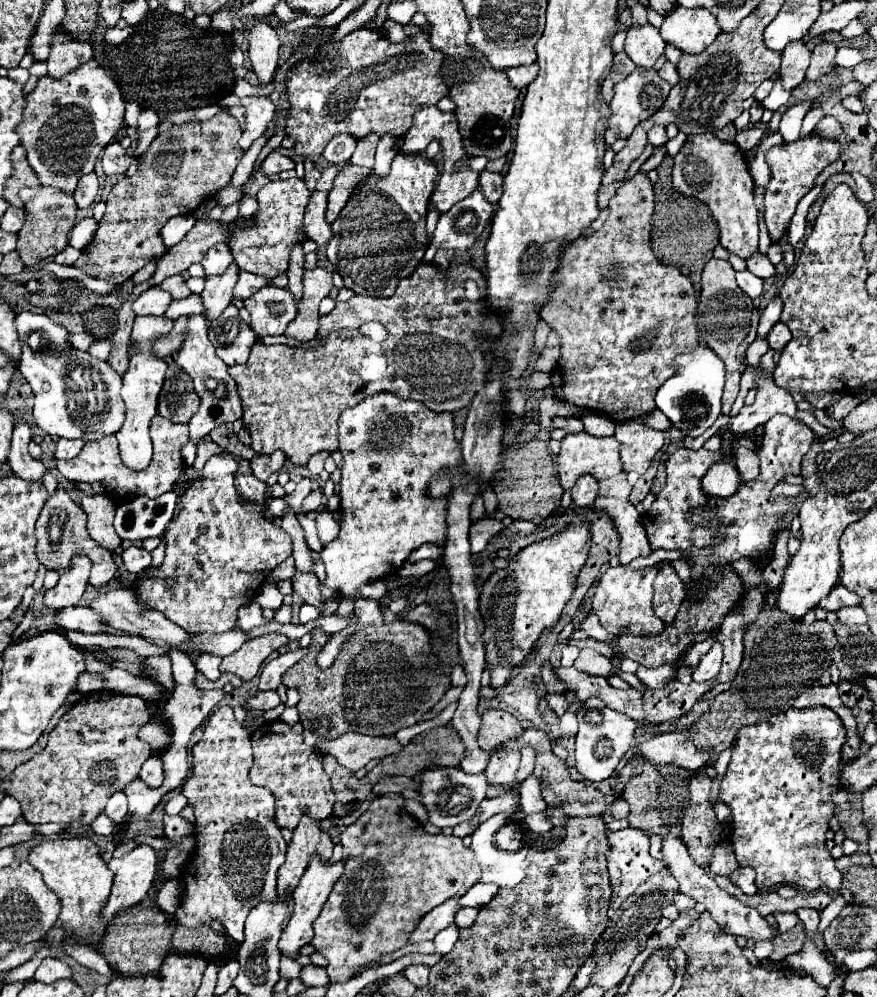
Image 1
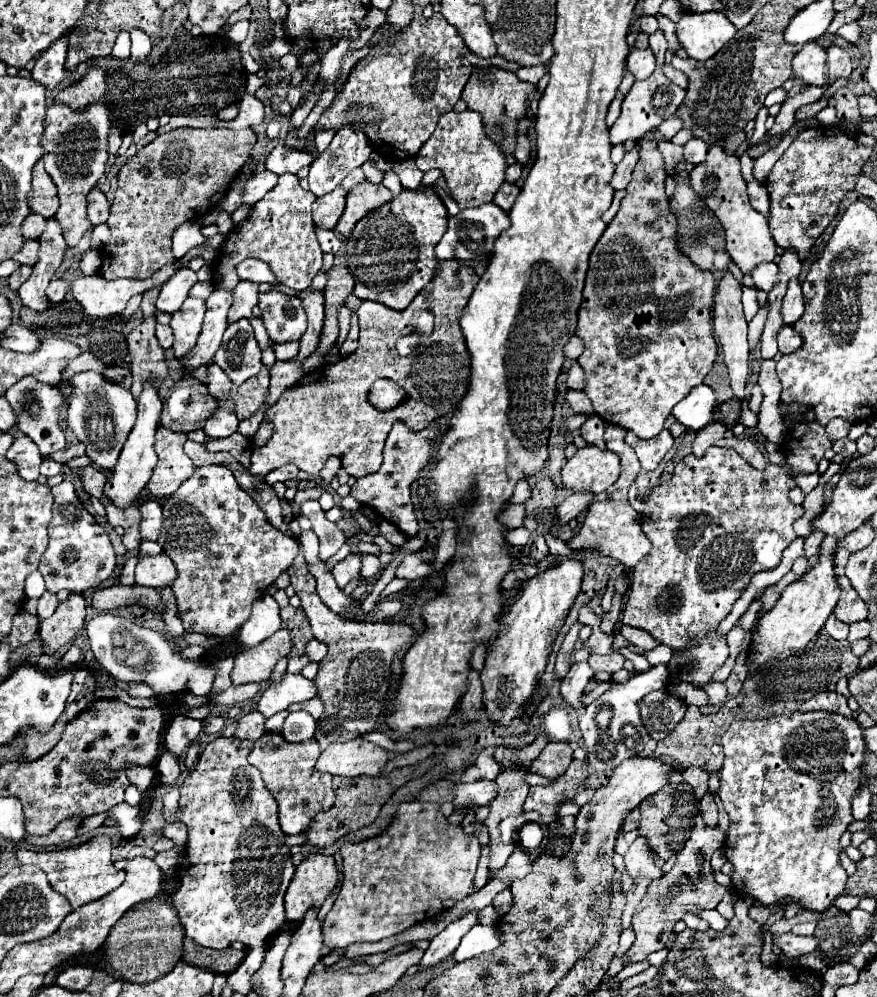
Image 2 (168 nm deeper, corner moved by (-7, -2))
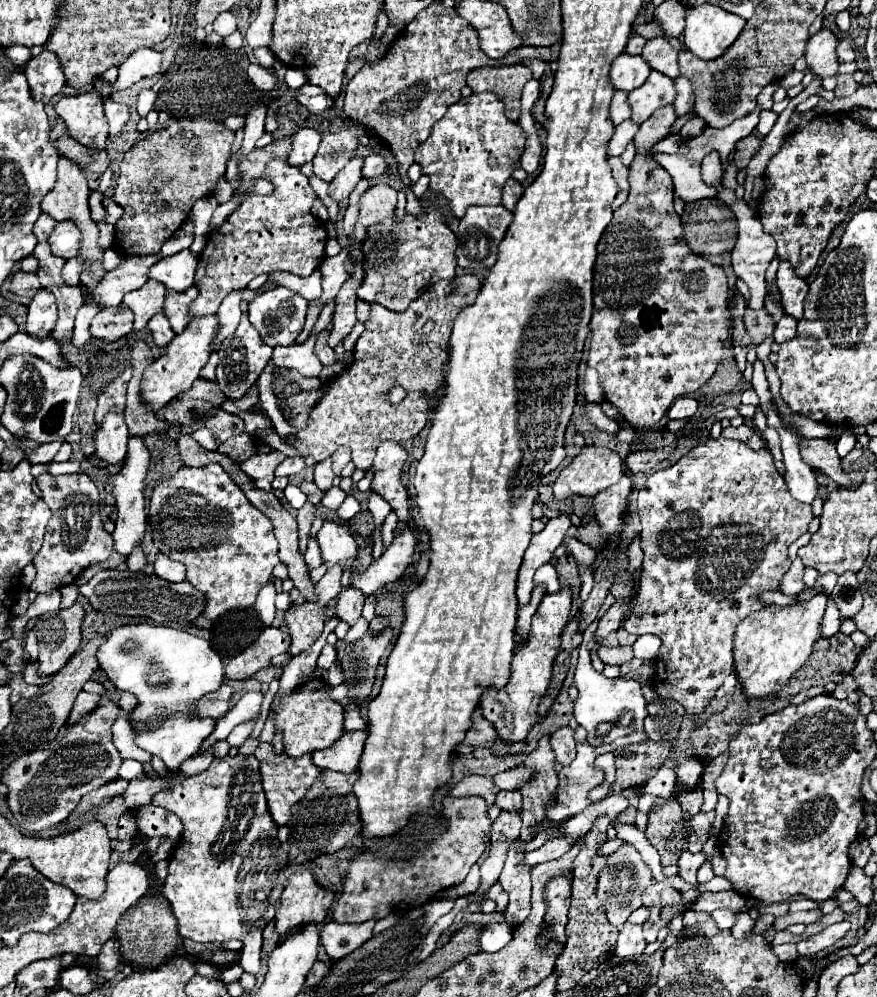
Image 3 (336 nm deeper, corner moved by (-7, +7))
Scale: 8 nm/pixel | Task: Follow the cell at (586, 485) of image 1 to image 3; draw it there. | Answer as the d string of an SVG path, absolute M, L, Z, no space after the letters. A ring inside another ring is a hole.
M558 516L554 520L548 520L546 528L540 534L534 534L532 544L528 546L526 554L524 554L524 562L520 566L520 574L518 574L518 602L520 606L530 602L530 592L534 588L534 572L552 560L554 550L562 544L566 530L570 528L570 518L568 516Z

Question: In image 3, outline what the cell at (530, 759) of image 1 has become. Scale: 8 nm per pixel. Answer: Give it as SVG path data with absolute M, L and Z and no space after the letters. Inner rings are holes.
M562 726L560 730L556 730L550 738L550 744L552 744L552 750L556 754L556 762L566 766L574 760L576 742L574 742L574 730L570 726Z

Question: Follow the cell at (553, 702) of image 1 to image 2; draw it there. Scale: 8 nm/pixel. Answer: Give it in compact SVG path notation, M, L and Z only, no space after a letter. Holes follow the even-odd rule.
M584 647L578 649L574 653L574 663L572 663L568 675L560 683L562 699L576 711L580 711L584 707L582 693L584 693L584 687L588 685L588 681L594 677L594 671L588 667L588 657L590 657L590 653Z

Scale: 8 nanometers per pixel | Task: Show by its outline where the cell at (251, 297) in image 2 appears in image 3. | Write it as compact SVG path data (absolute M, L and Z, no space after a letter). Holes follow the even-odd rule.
M236 290L232 294L228 294L224 298L224 302L220 304L216 316L218 316L218 326L220 326L220 332L218 332L218 338L214 338L214 348L220 346L220 342L224 342L224 338L232 336L240 318L242 318L242 290Z

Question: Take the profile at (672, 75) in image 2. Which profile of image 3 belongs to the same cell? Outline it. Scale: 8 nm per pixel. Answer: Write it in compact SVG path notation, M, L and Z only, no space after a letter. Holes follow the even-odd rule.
M652 38L646 42L642 58L648 62L648 66L660 74L666 74L668 78L678 78L678 50L670 46L666 38Z

